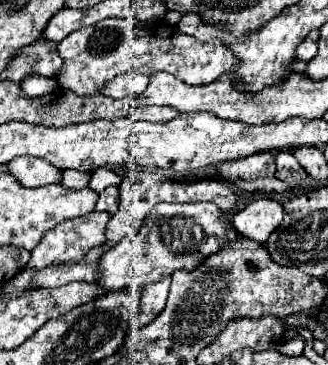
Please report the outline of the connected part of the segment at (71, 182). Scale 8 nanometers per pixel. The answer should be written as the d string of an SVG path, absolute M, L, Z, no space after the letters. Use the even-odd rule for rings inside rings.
M63 170L61 186L71 188L71 190L81 190L89 184L89 174L87 172L77 172L77 170Z

